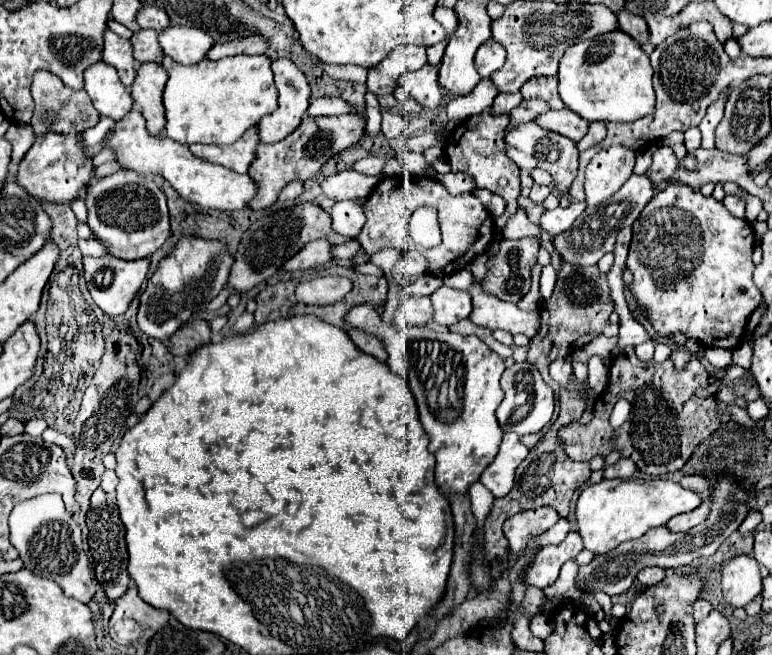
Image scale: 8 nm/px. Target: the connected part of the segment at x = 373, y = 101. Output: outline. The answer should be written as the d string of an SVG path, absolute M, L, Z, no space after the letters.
M367 91L366 101L366 131L371 137L381 132L382 115L379 110L379 102L373 93Z

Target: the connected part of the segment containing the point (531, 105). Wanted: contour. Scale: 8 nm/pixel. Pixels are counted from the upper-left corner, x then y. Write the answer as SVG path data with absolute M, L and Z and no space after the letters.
M523 100L523 102L509 114L511 120L509 120L509 124L507 124L507 132L511 130L511 126L529 122L529 120L533 120L533 116L545 112L547 108L549 108L549 106L547 106L545 102L541 102L541 100Z

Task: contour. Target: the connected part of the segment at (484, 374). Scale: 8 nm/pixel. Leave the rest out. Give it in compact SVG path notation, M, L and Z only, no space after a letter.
M361 304L351 308L347 322L355 328L383 336L385 350L389 352L387 364L393 372L403 376L407 368L409 388L417 400L419 418L429 434L429 450L437 458L435 480L443 494L467 492L479 480L481 472L493 462L499 452L503 430L497 424L495 410L503 400L499 378L505 370L503 358L487 348L477 336L461 336L451 332L433 332L425 328L389 328L381 320L383 308Z

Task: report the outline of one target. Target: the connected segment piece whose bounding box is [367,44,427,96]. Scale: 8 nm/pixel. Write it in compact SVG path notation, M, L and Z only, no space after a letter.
M400 45L397 46L381 64L369 70L367 88L375 92L375 96L391 94L397 86L397 78L403 72L417 70L427 63L427 51L423 46Z

